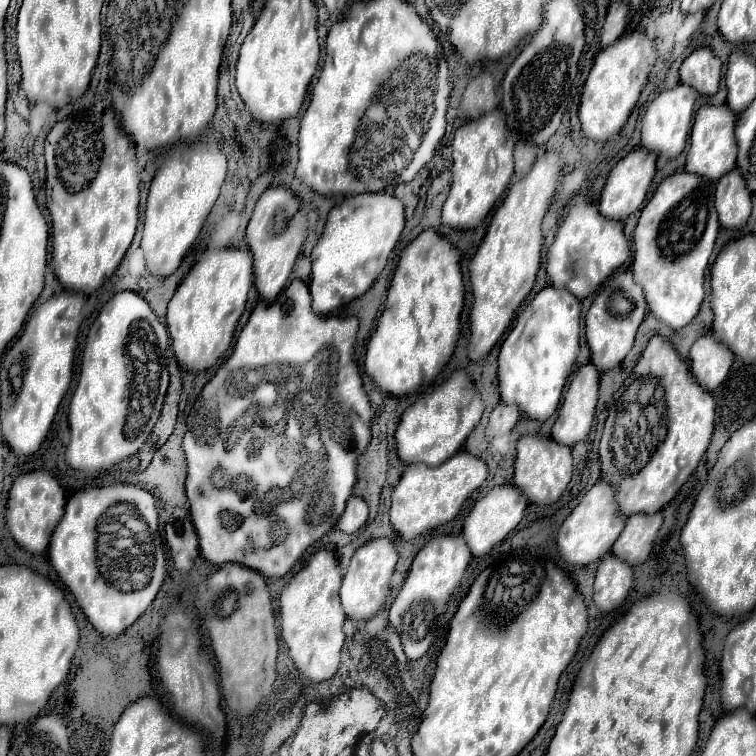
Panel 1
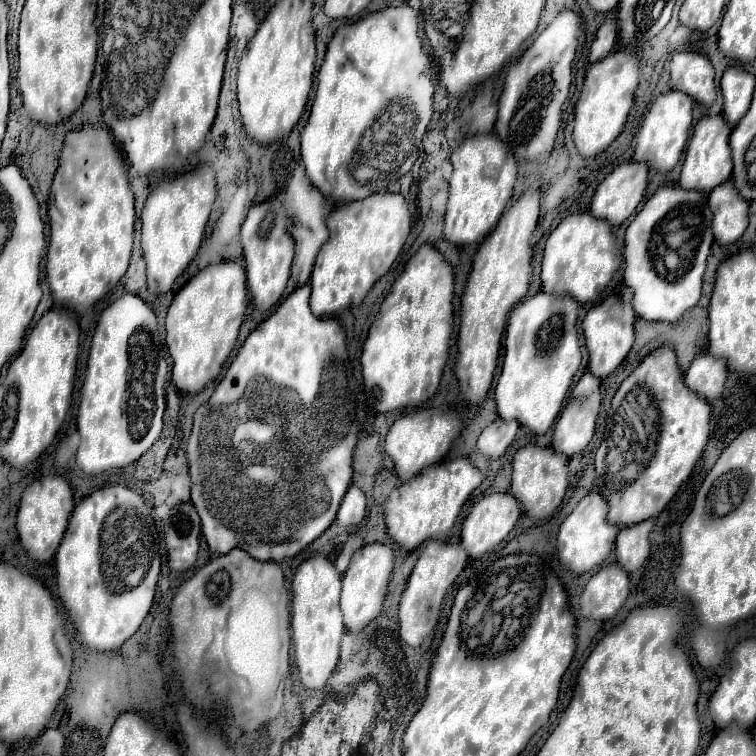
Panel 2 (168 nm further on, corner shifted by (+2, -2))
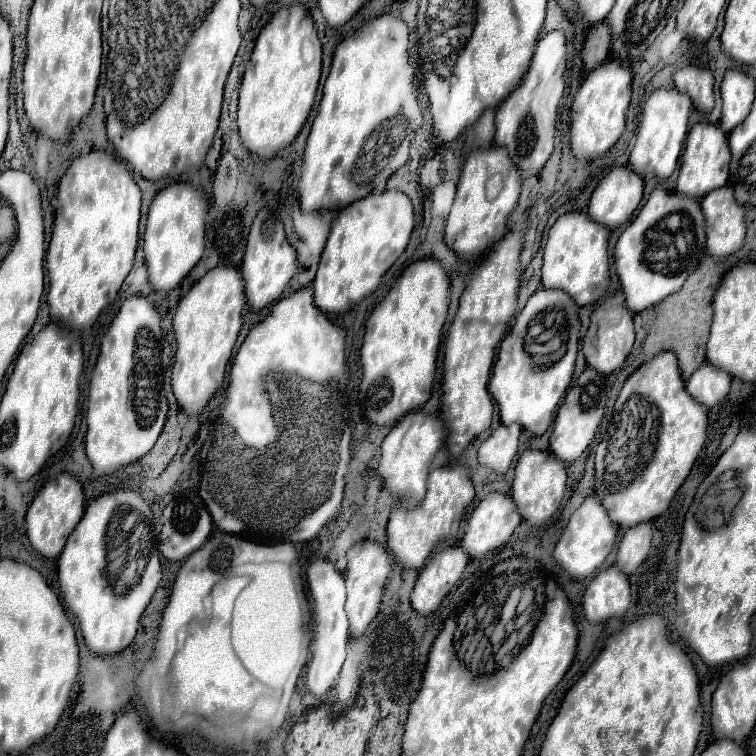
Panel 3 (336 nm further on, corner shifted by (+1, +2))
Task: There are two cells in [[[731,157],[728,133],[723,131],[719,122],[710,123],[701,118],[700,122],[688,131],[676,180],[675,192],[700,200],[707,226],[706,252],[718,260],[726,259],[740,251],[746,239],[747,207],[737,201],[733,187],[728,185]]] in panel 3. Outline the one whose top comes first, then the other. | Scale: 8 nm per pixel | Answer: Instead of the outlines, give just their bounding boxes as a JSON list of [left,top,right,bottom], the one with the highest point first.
[[675,118,731,200],[700,184,746,260]]

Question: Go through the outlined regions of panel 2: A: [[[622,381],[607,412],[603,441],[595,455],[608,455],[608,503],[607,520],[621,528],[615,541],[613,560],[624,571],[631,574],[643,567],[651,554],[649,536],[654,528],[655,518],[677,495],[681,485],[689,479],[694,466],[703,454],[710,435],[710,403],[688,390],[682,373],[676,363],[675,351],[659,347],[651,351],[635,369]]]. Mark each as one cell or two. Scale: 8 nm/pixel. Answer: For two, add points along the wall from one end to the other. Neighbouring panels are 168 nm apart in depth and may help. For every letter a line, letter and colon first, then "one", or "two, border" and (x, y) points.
A: two, border (654, 518), (651, 517), (621, 528)

